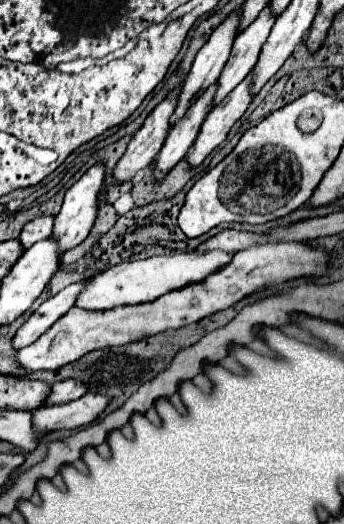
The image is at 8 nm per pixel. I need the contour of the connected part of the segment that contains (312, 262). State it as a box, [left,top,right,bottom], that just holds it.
[17,242,327,370]

